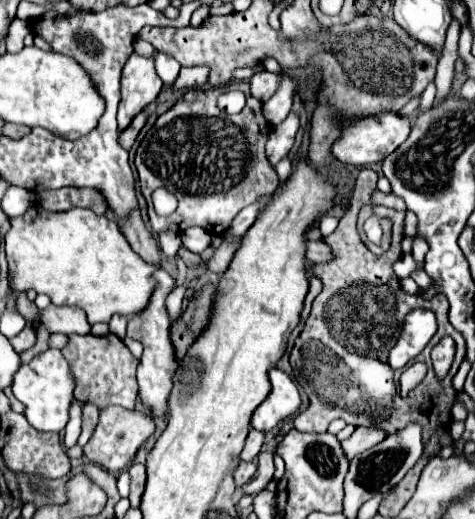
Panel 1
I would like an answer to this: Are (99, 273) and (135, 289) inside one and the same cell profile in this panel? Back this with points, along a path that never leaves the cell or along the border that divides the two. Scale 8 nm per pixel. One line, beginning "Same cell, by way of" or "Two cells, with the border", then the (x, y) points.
Same cell, by way of (117, 284)

